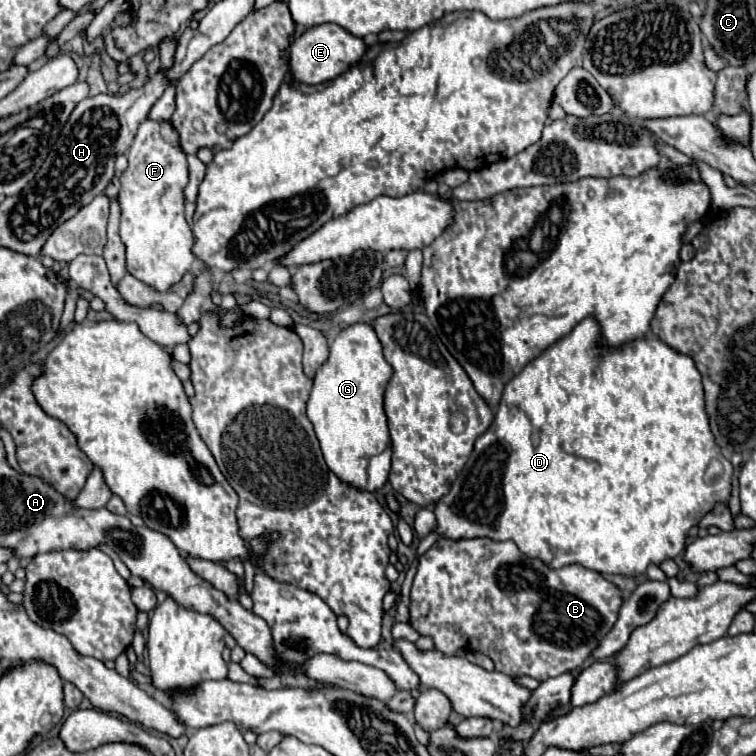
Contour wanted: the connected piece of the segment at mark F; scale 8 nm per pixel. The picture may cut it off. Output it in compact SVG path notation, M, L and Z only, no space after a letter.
M143 120L127 152L129 166L119 174L121 240L127 246L127 270L155 290L169 290L195 262L193 232L185 220L183 188L189 180L187 154L179 146L179 134L171 122Z

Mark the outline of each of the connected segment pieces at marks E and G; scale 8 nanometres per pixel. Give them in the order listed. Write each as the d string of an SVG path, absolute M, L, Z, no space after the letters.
M321 24L309 28L305 34L295 38L289 48L291 56L291 74L297 82L307 82L307 84L321 84L331 78L337 78L343 74L347 68L357 64L363 54L367 52L367 44L363 38L353 36L351 32L343 30L337 24Z
M357 322L343 328L331 344L331 354L327 362L317 370L315 384L311 390L311 398L307 402L307 416L315 426L315 434L319 438L323 456L327 466L343 478L343 482L351 482L361 490L377 490L387 482L391 468L391 438L387 430L387 416L383 410L383 392L393 374L393 368L383 358L381 342L371 324Z

